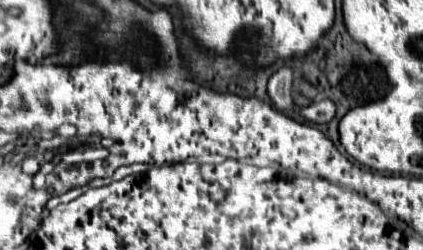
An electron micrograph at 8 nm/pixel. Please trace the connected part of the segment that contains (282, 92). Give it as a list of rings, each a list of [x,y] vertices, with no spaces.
[[[284,66],[278,72],[274,72],[268,80],[268,94],[270,94],[272,102],[276,104],[276,108],[280,108],[280,110],[298,110],[292,104],[292,96],[290,96],[292,76],[294,76],[294,70]]]

